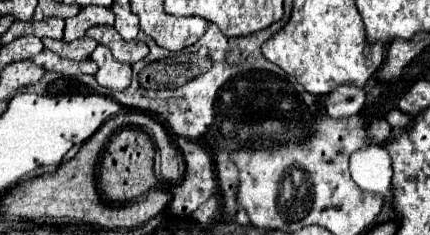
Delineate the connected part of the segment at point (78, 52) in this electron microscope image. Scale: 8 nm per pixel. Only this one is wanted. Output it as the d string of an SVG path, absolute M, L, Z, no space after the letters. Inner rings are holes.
M42 37L42 43L46 49L54 51L56 55L60 57L66 57L66 59L72 59L72 61L84 61L92 55L92 51L96 49L96 41L90 39L90 37L82 37L82 39L76 39L72 43L66 43L66 41L54 41L50 37Z

